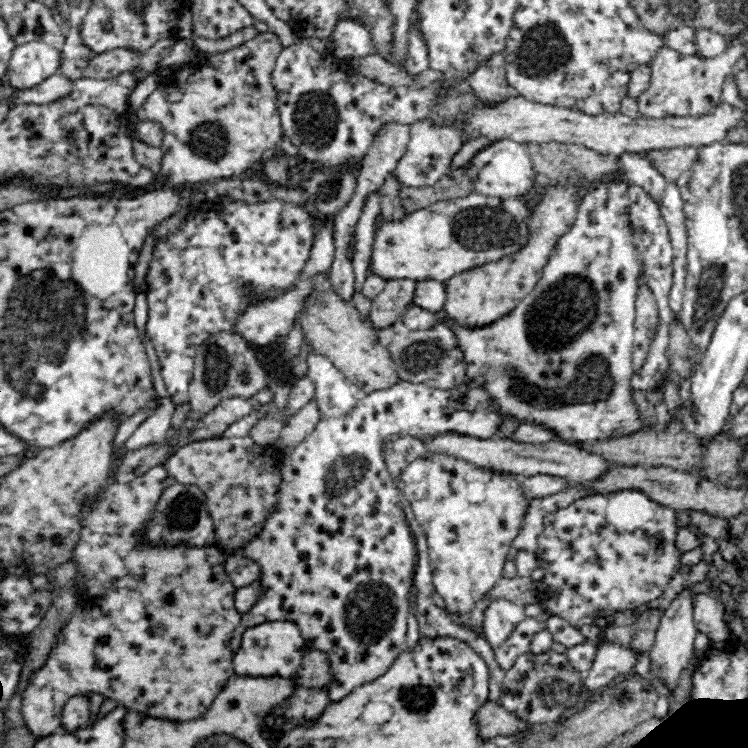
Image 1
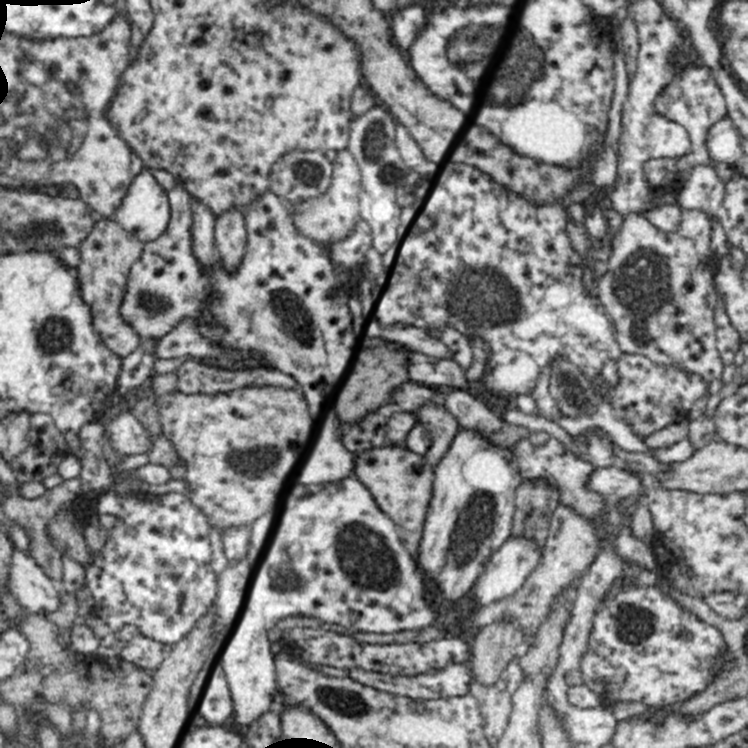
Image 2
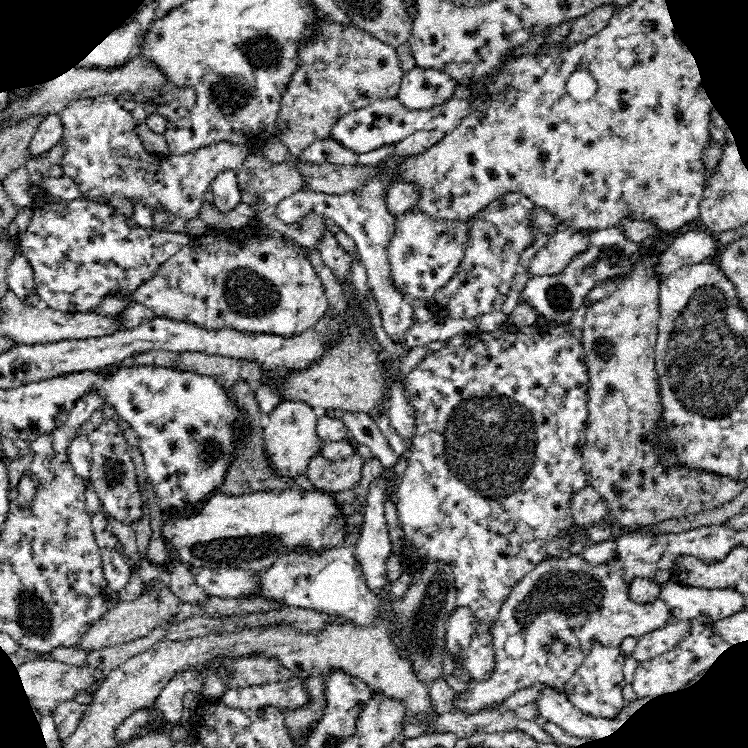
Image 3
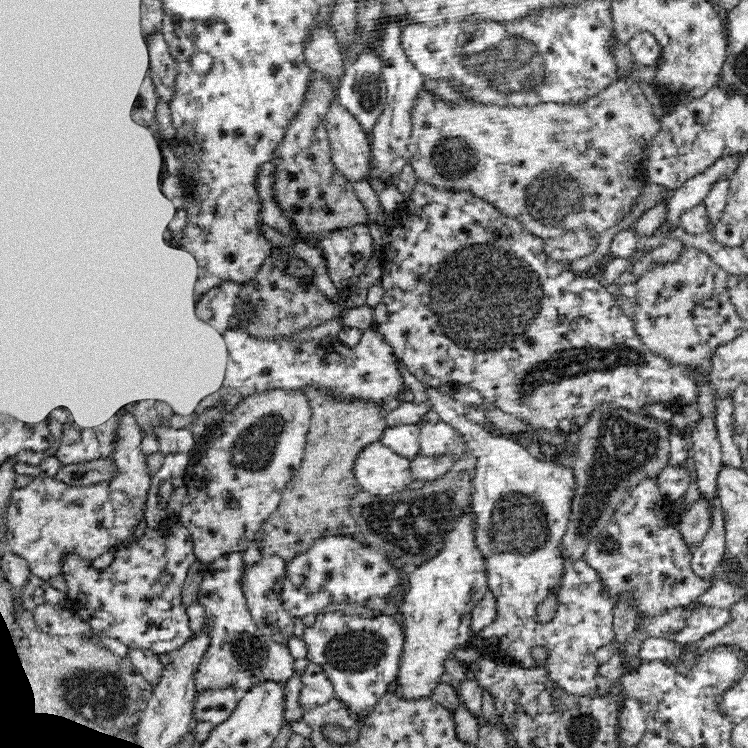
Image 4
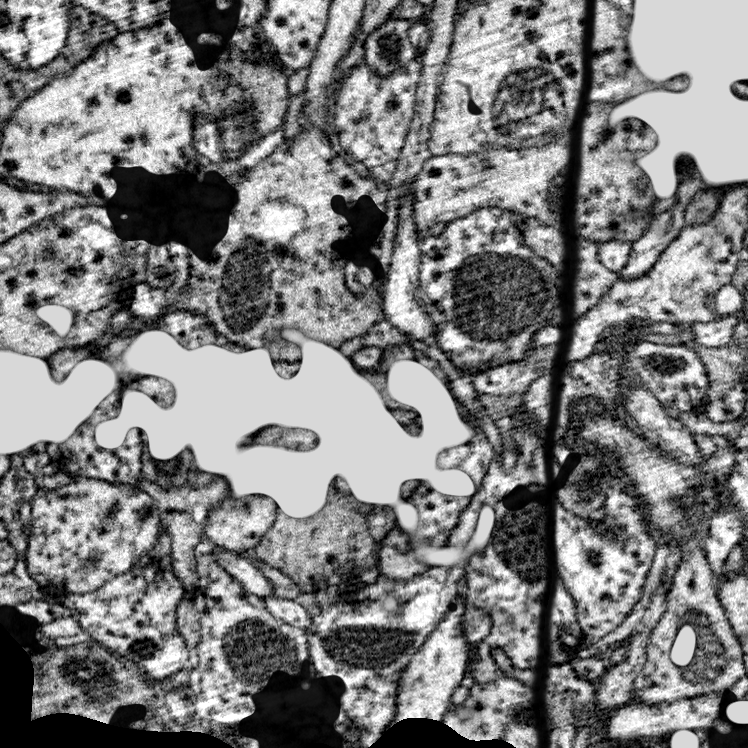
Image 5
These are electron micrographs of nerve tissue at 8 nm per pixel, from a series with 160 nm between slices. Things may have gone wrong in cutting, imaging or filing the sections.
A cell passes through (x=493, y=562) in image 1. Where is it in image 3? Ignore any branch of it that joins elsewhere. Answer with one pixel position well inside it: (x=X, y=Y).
(x=251, y=280)

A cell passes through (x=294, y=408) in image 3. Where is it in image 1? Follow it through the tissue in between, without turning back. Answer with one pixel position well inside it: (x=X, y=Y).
(x=479, y=296)

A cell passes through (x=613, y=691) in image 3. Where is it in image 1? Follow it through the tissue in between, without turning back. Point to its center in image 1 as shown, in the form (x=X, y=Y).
(x=216, y=14)

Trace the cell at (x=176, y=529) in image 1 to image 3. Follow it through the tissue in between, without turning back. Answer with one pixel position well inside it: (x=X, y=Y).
(x=503, y=230)

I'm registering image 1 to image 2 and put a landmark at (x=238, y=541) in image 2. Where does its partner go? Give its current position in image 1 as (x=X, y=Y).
(x=568, y=476)

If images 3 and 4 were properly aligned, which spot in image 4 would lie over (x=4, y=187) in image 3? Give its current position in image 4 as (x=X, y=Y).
(x=49, y=632)

